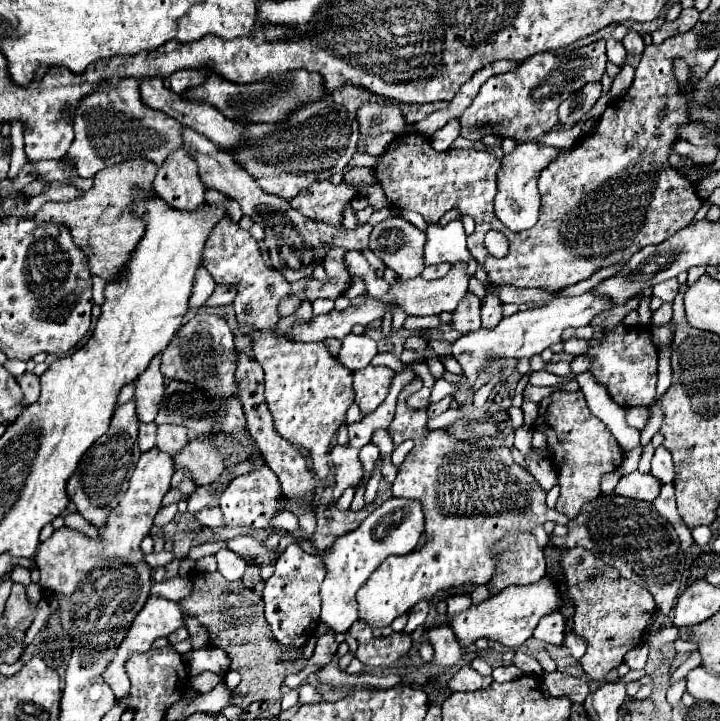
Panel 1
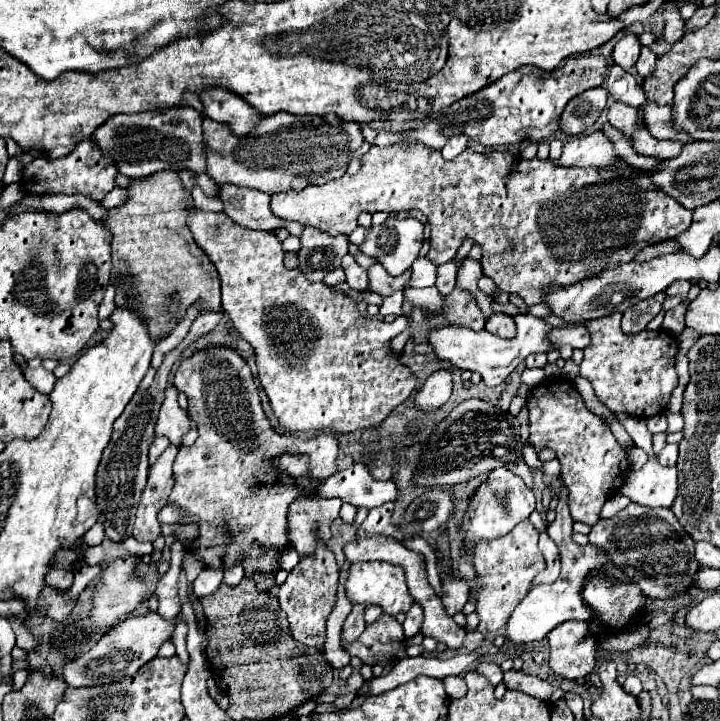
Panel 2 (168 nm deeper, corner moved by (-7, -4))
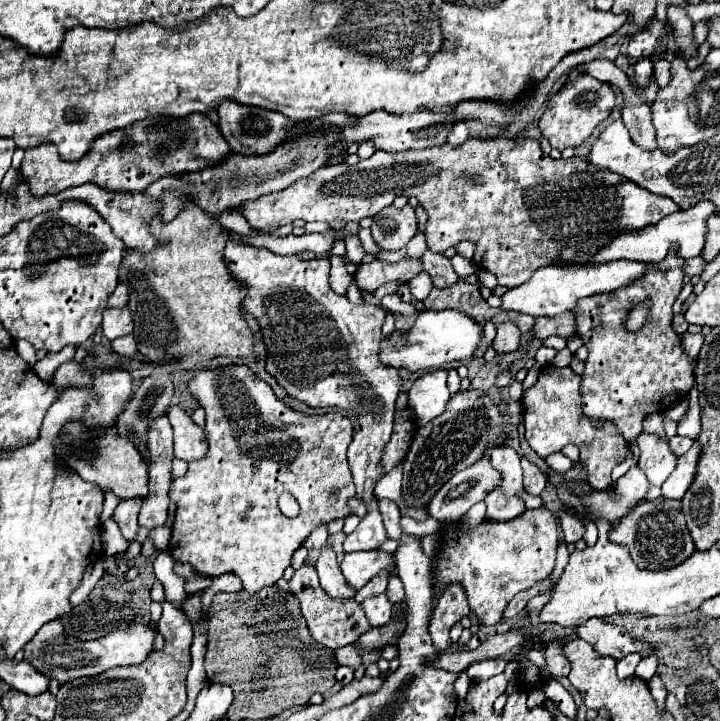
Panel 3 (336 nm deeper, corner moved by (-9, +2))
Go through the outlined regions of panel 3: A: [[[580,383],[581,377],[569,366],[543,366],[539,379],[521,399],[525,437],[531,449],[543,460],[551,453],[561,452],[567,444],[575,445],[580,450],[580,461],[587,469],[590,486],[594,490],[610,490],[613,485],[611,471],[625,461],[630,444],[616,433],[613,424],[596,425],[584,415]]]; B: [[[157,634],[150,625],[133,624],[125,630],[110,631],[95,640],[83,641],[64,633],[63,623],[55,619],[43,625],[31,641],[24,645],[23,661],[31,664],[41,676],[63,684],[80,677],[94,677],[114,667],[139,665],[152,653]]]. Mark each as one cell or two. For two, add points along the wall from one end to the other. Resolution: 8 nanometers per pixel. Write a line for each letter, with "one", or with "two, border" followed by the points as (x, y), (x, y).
A: one
B: one

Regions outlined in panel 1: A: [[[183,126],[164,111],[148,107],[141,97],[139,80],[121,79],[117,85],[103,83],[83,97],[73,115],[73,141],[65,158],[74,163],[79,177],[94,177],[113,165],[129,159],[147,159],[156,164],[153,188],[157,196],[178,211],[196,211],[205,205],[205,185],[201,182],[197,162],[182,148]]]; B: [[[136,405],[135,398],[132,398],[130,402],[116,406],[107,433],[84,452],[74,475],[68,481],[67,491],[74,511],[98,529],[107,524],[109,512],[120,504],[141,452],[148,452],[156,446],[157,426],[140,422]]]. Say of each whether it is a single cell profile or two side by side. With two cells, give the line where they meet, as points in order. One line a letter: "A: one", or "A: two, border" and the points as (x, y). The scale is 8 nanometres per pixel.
A: two, border (181, 148), (177, 148), (158, 168)
B: two, border (141, 422), (137, 432), (138, 447), (141, 451)

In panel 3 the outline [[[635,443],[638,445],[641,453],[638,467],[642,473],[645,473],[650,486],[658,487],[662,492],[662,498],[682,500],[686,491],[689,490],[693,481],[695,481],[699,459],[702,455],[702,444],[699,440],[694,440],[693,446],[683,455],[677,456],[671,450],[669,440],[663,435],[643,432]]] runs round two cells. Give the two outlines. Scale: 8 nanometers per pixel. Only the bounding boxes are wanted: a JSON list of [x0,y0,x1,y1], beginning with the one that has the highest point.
[[635,432,677,489],[659,440,702,500]]

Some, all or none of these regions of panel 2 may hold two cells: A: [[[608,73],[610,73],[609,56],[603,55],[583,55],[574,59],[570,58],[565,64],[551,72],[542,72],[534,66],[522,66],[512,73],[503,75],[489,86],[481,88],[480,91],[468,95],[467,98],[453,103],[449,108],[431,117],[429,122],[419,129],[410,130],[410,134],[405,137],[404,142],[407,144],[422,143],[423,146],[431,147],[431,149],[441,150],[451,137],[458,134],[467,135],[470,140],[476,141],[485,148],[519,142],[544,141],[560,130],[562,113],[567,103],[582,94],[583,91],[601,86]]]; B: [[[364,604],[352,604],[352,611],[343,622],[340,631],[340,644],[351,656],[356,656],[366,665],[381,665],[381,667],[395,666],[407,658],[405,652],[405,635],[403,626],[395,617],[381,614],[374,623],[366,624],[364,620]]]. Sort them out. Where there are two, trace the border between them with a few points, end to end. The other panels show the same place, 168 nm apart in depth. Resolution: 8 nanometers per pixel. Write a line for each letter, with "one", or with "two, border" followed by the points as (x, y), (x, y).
A: one
B: two, border (366, 624), (359, 636), (344, 646)

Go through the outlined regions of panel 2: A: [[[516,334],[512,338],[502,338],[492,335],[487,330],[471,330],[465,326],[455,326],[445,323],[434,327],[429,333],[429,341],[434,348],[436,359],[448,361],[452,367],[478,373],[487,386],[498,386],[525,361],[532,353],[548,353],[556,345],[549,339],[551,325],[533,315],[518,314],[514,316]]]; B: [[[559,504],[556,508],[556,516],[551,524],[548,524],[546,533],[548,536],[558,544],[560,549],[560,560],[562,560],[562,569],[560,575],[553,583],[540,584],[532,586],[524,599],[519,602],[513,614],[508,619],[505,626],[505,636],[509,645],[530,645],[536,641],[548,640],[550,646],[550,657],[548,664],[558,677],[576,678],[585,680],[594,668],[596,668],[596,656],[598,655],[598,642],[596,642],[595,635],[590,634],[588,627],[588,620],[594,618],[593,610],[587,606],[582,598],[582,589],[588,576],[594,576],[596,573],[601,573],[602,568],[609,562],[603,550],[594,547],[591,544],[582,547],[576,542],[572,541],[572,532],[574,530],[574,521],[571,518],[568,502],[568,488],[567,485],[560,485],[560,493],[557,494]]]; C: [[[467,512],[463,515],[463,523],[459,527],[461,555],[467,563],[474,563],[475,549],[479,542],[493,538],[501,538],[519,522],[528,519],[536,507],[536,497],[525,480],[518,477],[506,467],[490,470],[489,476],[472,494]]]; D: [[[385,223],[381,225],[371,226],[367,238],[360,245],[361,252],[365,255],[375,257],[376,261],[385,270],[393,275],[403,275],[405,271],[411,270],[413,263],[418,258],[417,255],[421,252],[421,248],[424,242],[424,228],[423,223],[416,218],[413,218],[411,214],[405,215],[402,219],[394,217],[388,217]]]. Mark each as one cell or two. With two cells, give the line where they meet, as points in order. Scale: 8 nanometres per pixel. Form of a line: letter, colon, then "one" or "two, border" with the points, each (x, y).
A: one
B: two, border (586, 622), (578, 619), (565, 620), (557, 624), (546, 635), (546, 639)
C: one
D: one

